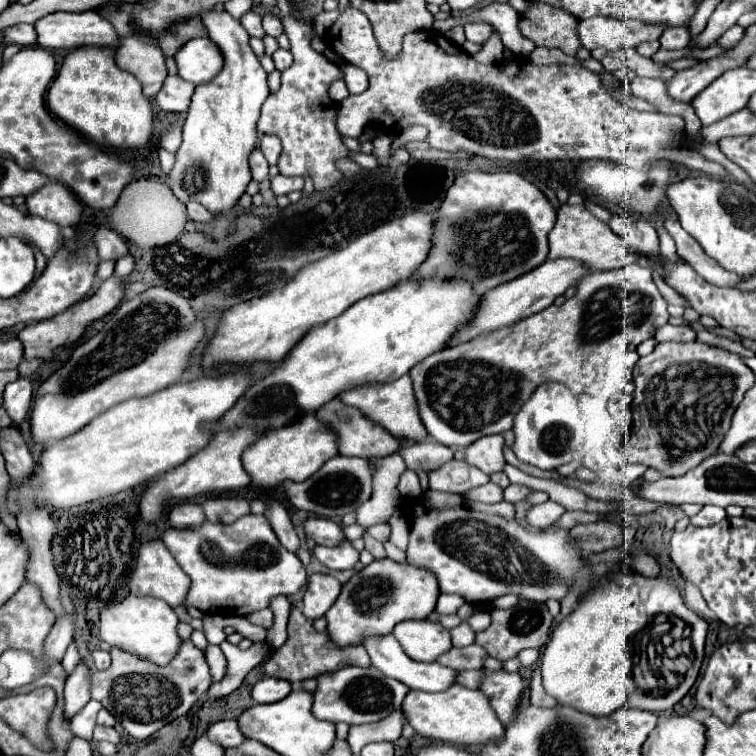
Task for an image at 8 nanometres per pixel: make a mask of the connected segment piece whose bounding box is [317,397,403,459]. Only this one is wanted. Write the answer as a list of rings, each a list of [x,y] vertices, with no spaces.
[[[337,397],[323,405],[317,411],[317,417],[321,421],[327,421],[337,433],[339,433],[339,453],[347,455],[347,457],[363,457],[363,459],[379,459],[379,457],[387,457],[391,453],[397,453],[401,447],[401,439],[393,437],[387,429],[383,429],[381,425],[373,423],[371,419],[367,419],[357,407],[349,407],[345,403],[341,403]]]

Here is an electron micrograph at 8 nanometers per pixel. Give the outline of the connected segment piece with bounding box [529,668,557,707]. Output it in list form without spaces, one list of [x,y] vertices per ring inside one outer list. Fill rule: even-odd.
[[[540,668],[533,671],[529,690],[531,691],[531,703],[535,703],[537,707],[553,707],[557,701],[545,693],[545,689],[542,685],[542,676]]]

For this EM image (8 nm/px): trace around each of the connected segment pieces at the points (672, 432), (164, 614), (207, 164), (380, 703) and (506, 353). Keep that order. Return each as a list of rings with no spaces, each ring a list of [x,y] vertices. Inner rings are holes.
[[[659,343],[655,351],[641,357],[633,371],[633,427],[631,427],[631,463],[643,463],[657,469],[663,477],[679,477],[695,469],[703,459],[713,455],[725,433],[731,427],[731,419],[745,391],[753,385],[753,371],[741,361],[739,355],[715,349],[707,343]]]
[[[127,595],[119,603],[107,605],[99,615],[99,635],[103,641],[107,641],[113,647],[119,647],[123,651],[129,651],[131,655],[149,659],[155,665],[167,665],[175,651],[179,649],[179,635],[177,635],[177,615],[175,611],[155,597],[137,597]]]
[[[207,11],[201,15],[213,39],[223,51],[225,65],[221,73],[205,85],[199,85],[193,93],[187,121],[183,125],[183,143],[177,151],[177,161],[167,179],[171,191],[179,195],[179,201],[199,201],[213,215],[225,213],[237,205],[245,193],[251,171],[249,171],[249,153],[257,141],[255,123],[263,101],[269,95],[267,73],[261,67],[259,59],[249,47],[249,35],[237,19],[227,11]]]
[[[347,665],[333,673],[323,673],[315,677],[317,689],[313,691],[313,715],[317,719],[325,719],[331,723],[345,721],[349,725],[361,725],[361,723],[375,723],[383,717],[391,715],[401,707],[403,697],[407,695],[409,687],[399,683],[397,679],[385,677],[375,667],[355,667]]]
[[[627,265],[623,269],[613,269],[613,271],[599,271],[599,273],[591,273],[587,275],[585,279],[579,281],[577,285],[577,293],[575,297],[567,299],[563,305],[549,305],[547,309],[539,311],[539,313],[533,313],[529,315],[527,319],[521,319],[513,325],[507,325],[507,327],[501,327],[501,329],[495,329],[495,331],[489,331],[489,333],[483,333],[483,335],[477,335],[473,337],[471,341],[465,341],[465,343],[459,343],[455,347],[447,347],[443,351],[439,351],[437,355],[431,355],[427,359],[423,359],[421,363],[417,363],[417,367],[413,367],[409,371],[411,379],[413,379],[413,391],[415,391],[415,401],[417,401],[417,407],[419,407],[419,417],[425,425],[425,429],[429,431],[431,437],[435,437],[439,443],[443,445],[449,445],[449,447],[467,447],[471,445],[473,441],[485,437],[485,435],[495,435],[495,433],[503,433],[507,429],[513,427],[513,417],[517,415],[519,407],[531,397],[531,393],[535,391],[535,387],[539,383],[547,383],[547,381],[559,381],[559,383],[565,383],[573,393],[589,393],[593,391],[595,383],[599,381],[599,357],[613,357],[615,353],[619,351],[627,351],[627,349],[635,349],[641,341],[645,339],[651,339],[655,335],[655,329],[663,325],[663,321],[667,323],[667,301],[661,297],[655,281],[653,281],[653,273],[651,269],[647,267],[639,267],[639,265]]]

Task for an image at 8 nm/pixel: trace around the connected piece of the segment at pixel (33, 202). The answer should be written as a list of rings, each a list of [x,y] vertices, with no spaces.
[[[47,183],[35,195],[27,197],[29,215],[39,215],[57,223],[63,231],[75,227],[81,221],[83,203],[63,183]]]

